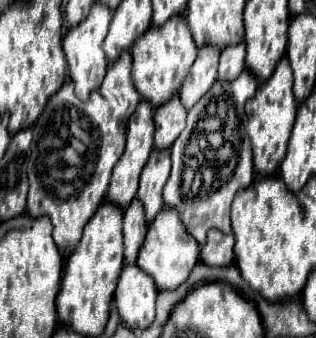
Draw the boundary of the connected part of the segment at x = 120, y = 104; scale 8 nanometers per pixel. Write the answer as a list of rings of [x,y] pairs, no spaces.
[[[122,51],[120,57],[108,65],[106,77],[100,85],[100,95],[110,103],[112,115],[126,123],[130,113],[136,109],[140,95],[134,89],[132,77],[130,77],[130,67],[132,67],[132,57],[130,51]]]

